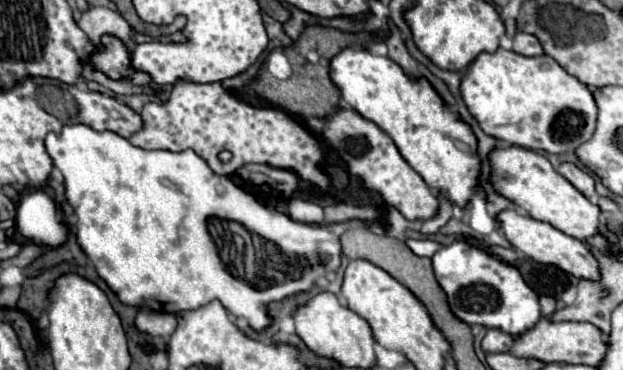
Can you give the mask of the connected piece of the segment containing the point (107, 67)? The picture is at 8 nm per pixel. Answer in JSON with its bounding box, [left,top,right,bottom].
[91,37,151,87]

